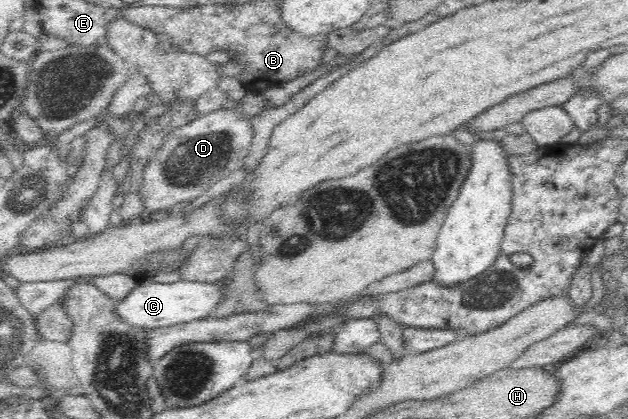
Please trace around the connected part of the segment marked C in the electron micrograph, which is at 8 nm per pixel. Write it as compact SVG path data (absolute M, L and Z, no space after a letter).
M176 281L172 283L148 282L130 286L126 298L115 301L113 311L120 320L144 329L159 329L185 322L206 319L222 300L224 287L212 282Z

